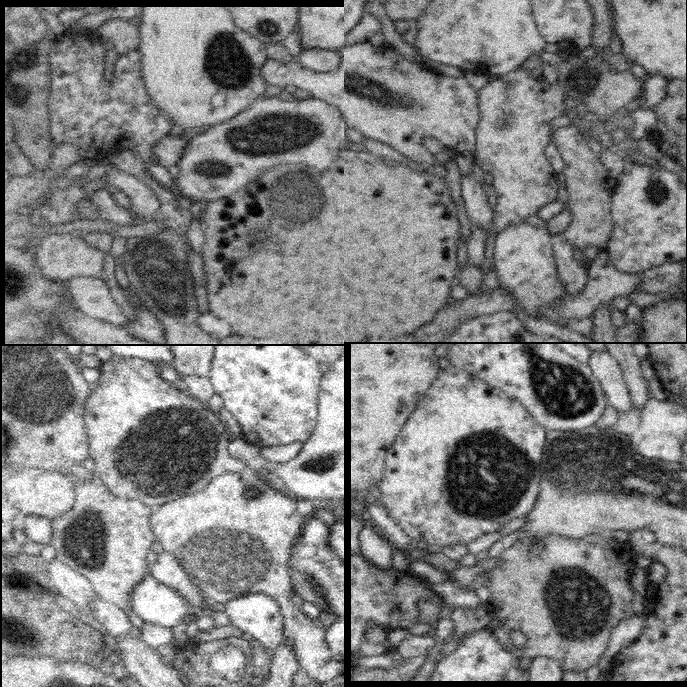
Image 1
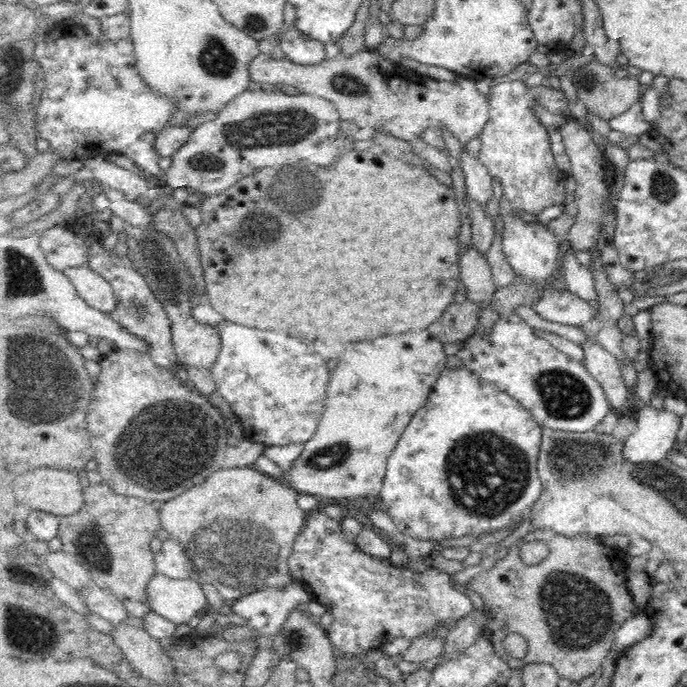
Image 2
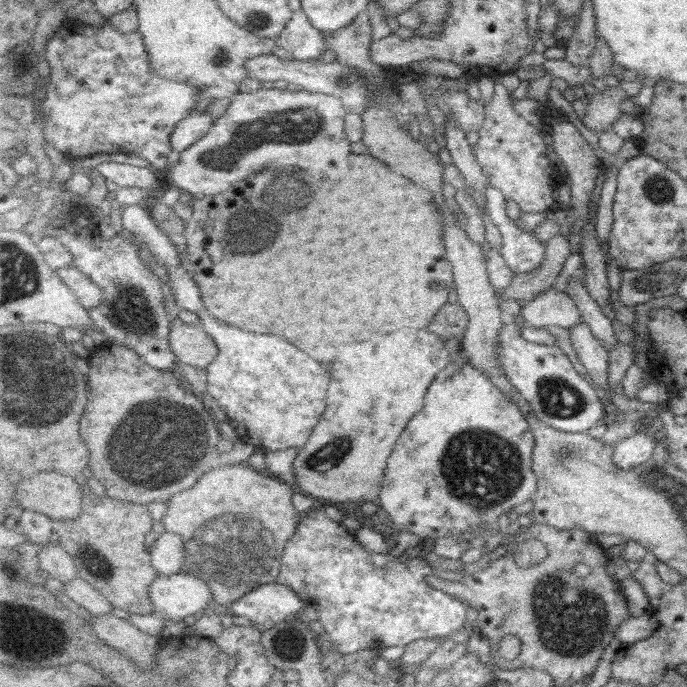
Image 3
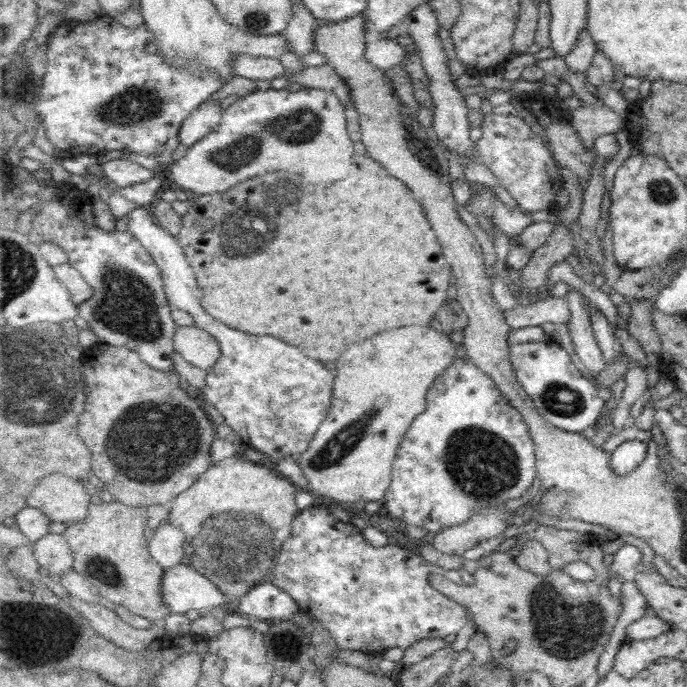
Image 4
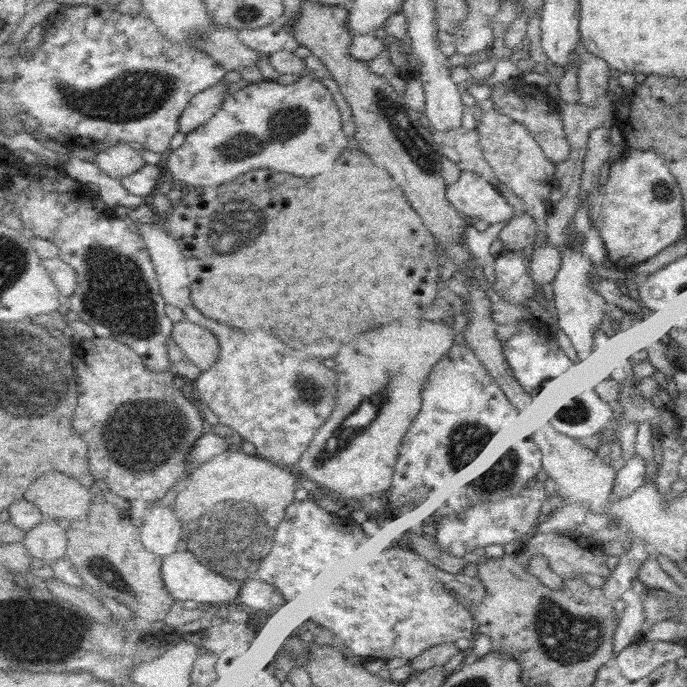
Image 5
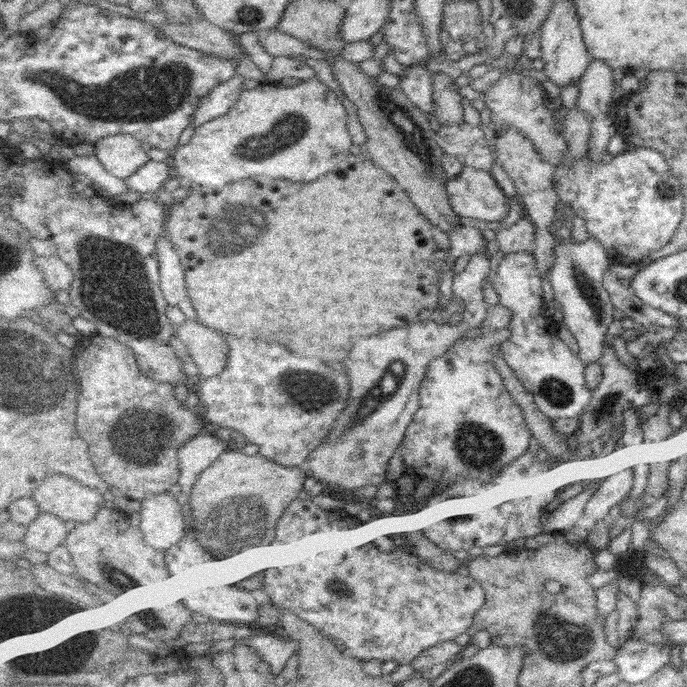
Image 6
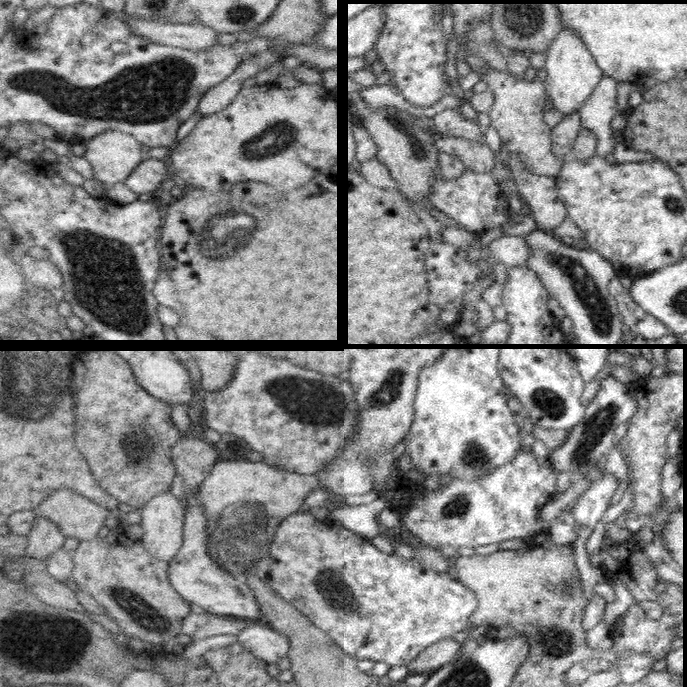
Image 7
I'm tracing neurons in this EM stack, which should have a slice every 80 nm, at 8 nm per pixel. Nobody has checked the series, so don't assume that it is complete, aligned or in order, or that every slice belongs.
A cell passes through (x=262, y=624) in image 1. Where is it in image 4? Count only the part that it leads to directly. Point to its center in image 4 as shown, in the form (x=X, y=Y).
(x=266, y=602)

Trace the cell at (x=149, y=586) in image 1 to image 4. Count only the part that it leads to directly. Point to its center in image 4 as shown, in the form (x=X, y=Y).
(x=185, y=588)

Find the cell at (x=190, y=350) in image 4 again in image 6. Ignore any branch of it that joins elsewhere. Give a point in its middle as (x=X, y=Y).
(x=210, y=349)

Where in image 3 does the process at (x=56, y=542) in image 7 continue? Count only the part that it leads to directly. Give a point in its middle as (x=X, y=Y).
(x=60, y=565)

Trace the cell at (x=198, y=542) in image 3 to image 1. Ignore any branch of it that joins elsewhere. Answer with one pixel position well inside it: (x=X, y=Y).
(x=235, y=539)

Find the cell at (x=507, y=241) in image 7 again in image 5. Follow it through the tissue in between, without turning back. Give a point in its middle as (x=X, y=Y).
(x=521, y=233)

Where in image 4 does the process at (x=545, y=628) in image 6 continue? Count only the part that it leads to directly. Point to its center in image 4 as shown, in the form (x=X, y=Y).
(x=561, y=626)

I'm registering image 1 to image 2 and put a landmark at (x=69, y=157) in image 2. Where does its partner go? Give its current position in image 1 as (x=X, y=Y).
(x=79, y=161)

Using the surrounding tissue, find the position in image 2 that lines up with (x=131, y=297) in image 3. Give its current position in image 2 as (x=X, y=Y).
(x=136, y=295)

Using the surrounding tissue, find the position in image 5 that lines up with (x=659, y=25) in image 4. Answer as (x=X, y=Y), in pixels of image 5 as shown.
(x=654, y=19)

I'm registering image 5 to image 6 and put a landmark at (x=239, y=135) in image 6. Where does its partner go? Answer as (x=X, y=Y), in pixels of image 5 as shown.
(x=234, y=133)

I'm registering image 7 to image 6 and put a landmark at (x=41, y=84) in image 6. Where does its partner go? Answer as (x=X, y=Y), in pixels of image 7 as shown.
(x=36, y=88)

